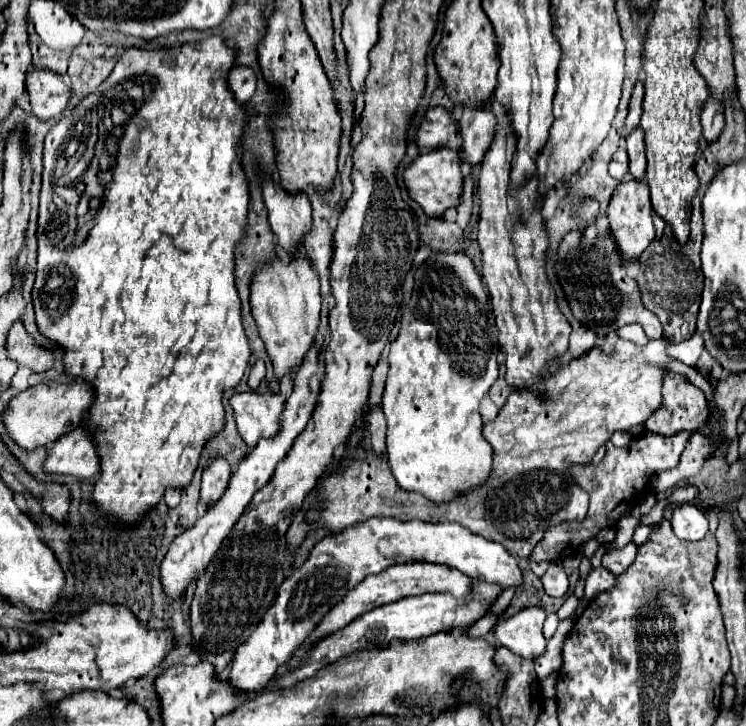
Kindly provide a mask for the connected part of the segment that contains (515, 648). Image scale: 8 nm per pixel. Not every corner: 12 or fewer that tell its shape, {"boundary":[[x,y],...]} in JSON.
{"boundary":[[526,607],[496,625],[496,639],[536,661],[548,643],[546,611]]}

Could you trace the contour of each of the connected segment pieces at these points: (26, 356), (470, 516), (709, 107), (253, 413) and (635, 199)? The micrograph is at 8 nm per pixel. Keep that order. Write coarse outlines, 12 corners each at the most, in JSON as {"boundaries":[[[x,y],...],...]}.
{"boundaries":[[[22,321],[8,331],[6,345],[18,365],[32,371],[52,367],[56,349],[36,343]],[[664,335],[514,391],[484,485],[432,503],[346,447],[304,521],[450,521],[528,557],[582,521],[588,465],[662,407]],[[708,97],[700,111],[704,139],[716,141],[724,129],[724,107]],[[234,393],[238,433],[248,447],[276,435],[280,393]],[[622,181],[608,205],[624,261],[654,239],[650,189]]]}

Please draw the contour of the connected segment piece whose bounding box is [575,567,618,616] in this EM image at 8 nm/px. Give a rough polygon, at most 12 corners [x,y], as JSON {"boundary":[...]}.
{"boundary":[[606,567],[592,569],[586,579],[583,601],[575,610],[579,616],[592,597],[612,589],[618,577]]}

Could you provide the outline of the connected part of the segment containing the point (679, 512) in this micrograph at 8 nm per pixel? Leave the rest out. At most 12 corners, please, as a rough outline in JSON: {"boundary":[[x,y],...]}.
{"boundary":[[694,503],[674,507],[670,523],[678,539],[698,541],[708,519]]}

